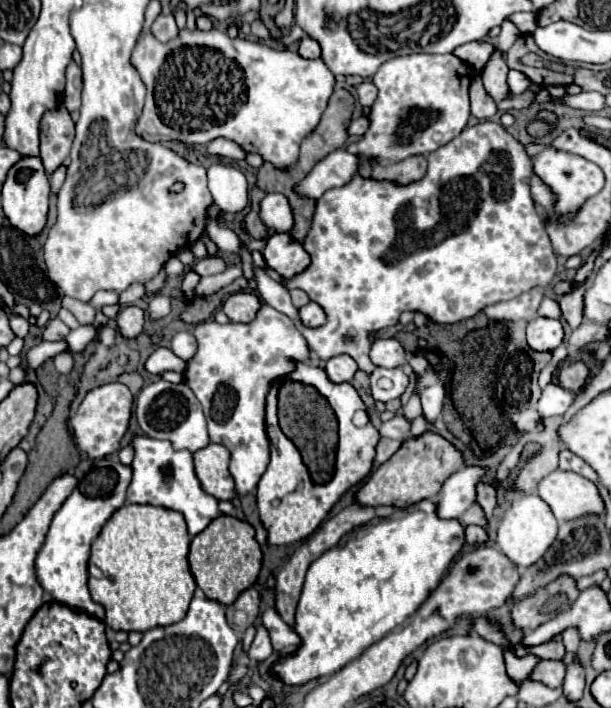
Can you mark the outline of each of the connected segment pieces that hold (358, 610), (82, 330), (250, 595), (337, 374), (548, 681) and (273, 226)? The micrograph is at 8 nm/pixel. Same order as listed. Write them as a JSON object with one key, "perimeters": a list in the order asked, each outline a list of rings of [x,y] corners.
{"perimeters":[[[[420,500],[416,504],[410,504],[408,508],[404,510],[396,510],[394,514],[386,516],[386,518],[372,518],[370,522],[354,528],[352,532],[348,532],[334,548],[330,548],[328,552],[324,552],[316,562],[312,562],[312,566],[308,568],[308,574],[306,574],[306,582],[304,582],[304,590],[302,590],[302,596],[300,596],[300,604],[298,604],[298,610],[296,610],[296,634],[302,638],[302,646],[296,654],[292,656],[286,656],[282,660],[278,660],[274,666],[272,666],[272,672],[284,680],[286,686],[298,686],[298,684],[304,684],[312,678],[322,678],[322,676],[330,676],[334,674],[336,670],[340,670],[344,664],[348,664],[350,660],[358,658],[368,646],[372,646],[374,642],[378,642],[380,638],[384,638],[390,630],[394,630],[396,626],[400,626],[412,612],[418,610],[418,606],[430,596],[432,590],[436,590],[436,586],[440,584],[444,572],[450,568],[452,560],[460,554],[462,546],[464,546],[464,526],[460,524],[460,520],[444,520],[436,514],[436,504],[432,500]]],[[[92,325],[80,326],[71,332],[64,339],[68,344],[70,352],[82,352],[96,336],[96,329]]],[[[256,588],[244,590],[232,606],[226,606],[228,624],[236,634],[244,634],[248,626],[254,624],[260,612],[260,594]]],[[[346,354],[334,356],[326,362],[326,374],[332,382],[350,382],[354,378],[356,370],[358,370],[356,362]]],[[[538,660],[536,668],[530,674],[530,680],[538,680],[548,688],[560,688],[564,682],[566,664],[562,660]]],[[[266,194],[266,198],[260,200],[258,216],[268,230],[290,232],[294,228],[292,208],[284,194]]]]}

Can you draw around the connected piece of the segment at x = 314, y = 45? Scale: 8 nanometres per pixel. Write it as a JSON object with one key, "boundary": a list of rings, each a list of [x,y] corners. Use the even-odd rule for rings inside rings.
{"boundary":[[[304,36],[302,42],[300,42],[300,50],[298,52],[304,58],[320,58],[320,44],[314,38]]]}

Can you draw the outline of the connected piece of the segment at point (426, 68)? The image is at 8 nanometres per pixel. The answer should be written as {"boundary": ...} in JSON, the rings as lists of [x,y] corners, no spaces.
{"boundary":[[[410,54],[386,60],[374,74],[372,82],[378,86],[380,94],[370,108],[370,128],[356,144],[350,144],[346,148],[350,154],[362,152],[366,156],[384,158],[386,162],[398,162],[412,154],[430,154],[432,150],[456,138],[468,124],[470,118],[468,88],[472,82],[472,72],[454,54]]]}

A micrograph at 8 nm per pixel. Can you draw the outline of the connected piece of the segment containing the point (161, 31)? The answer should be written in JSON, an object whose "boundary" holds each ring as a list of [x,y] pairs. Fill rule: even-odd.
{"boundary":[[[160,14],[156,20],[154,20],[154,24],[152,24],[152,34],[160,40],[160,42],[168,42],[168,40],[172,40],[176,34],[178,34],[178,27],[176,22],[174,22],[174,16],[172,14],[168,14],[168,16],[164,16],[164,14]]]}

